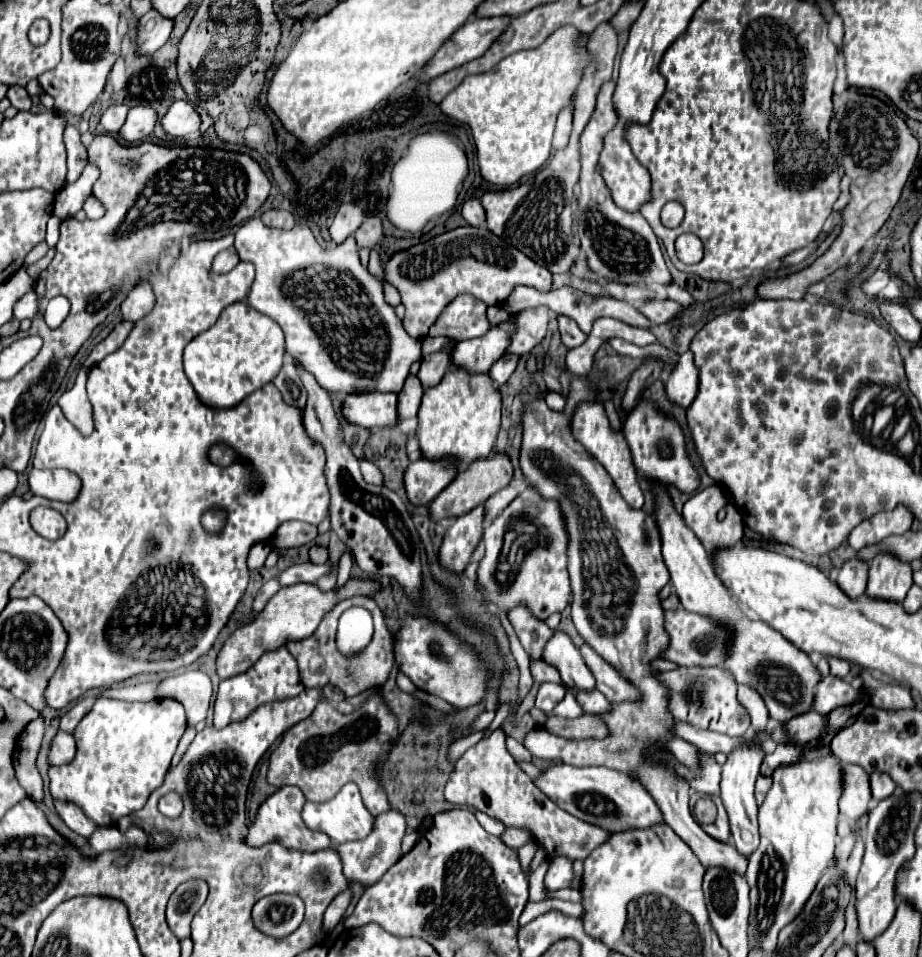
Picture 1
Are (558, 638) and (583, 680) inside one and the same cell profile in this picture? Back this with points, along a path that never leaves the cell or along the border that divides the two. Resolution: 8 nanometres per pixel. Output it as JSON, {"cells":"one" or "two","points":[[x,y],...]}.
{"cells":"one","points":[[576,668]]}

